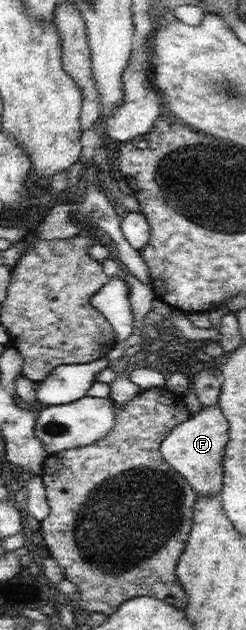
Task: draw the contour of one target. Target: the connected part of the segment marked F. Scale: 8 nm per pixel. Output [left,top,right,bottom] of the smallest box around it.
[161,404,229,497]

